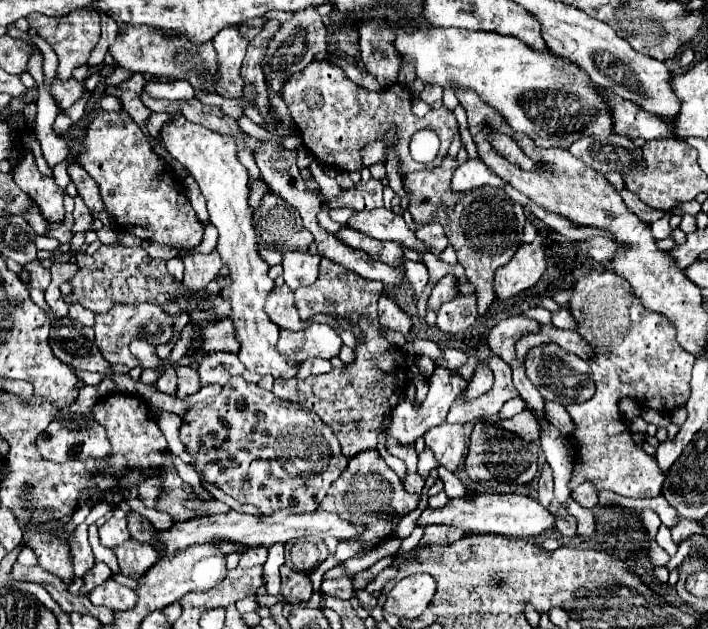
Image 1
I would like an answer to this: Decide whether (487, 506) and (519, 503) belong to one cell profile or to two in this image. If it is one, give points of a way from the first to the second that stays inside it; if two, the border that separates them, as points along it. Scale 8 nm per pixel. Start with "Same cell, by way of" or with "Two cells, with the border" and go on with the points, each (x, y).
Same cell, by way of (489, 509)

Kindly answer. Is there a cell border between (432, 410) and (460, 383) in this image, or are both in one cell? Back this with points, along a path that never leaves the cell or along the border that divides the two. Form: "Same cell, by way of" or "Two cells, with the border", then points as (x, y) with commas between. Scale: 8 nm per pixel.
Same cell, by way of (449, 396)

